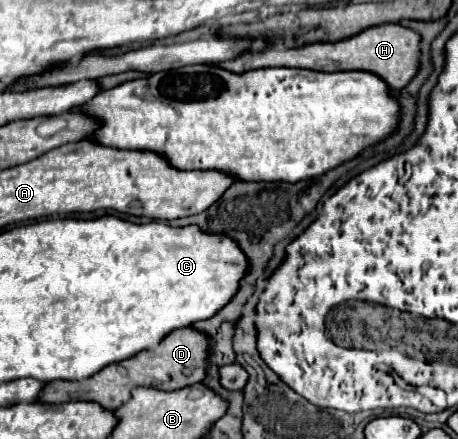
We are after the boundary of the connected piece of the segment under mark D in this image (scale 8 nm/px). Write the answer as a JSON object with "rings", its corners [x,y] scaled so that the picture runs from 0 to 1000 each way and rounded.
{"rings":[[[419,745],[384,749],[367,759],[345,790],[306,800],[288,818],[236,831],[236,845],[214,845],[210,854],[179,868],[114,868],[92,886],[83,918],[140,918],[140,913],[205,913],[227,932],[253,932],[284,909],[293,882],[336,882],[349,891],[384,891],[419,872],[437,872],[450,854],[454,813],[454,768]]]}

